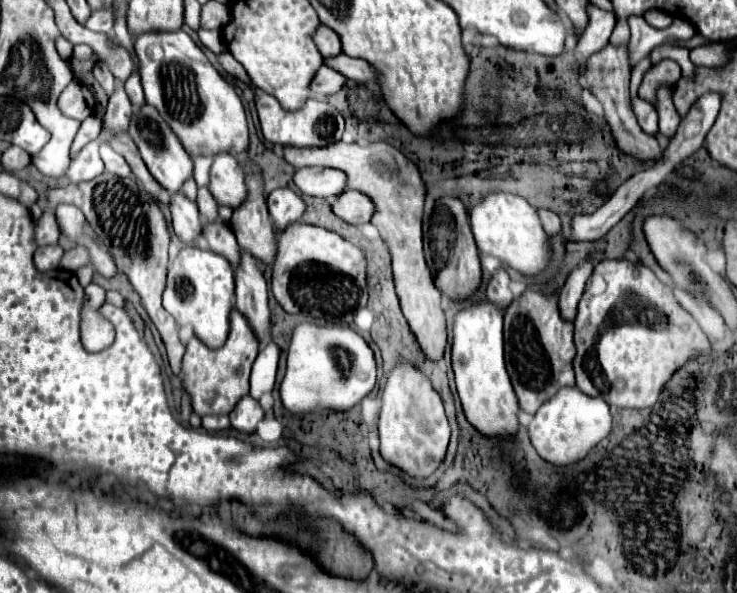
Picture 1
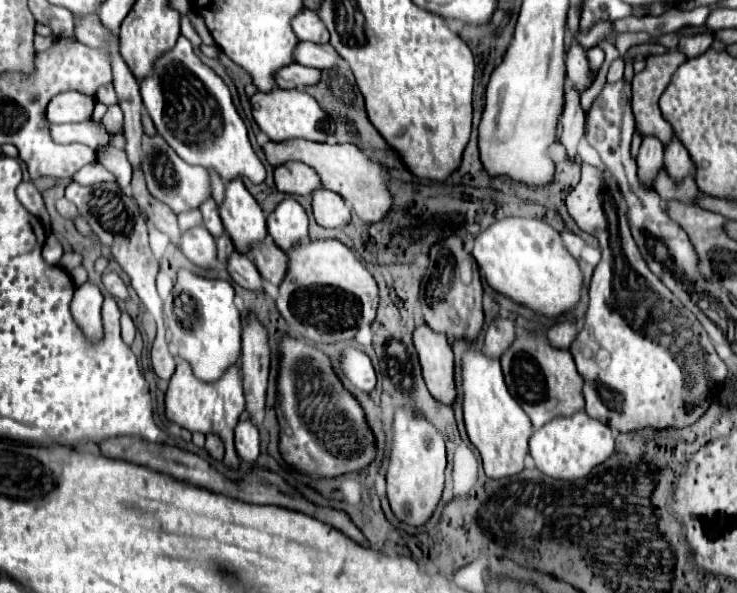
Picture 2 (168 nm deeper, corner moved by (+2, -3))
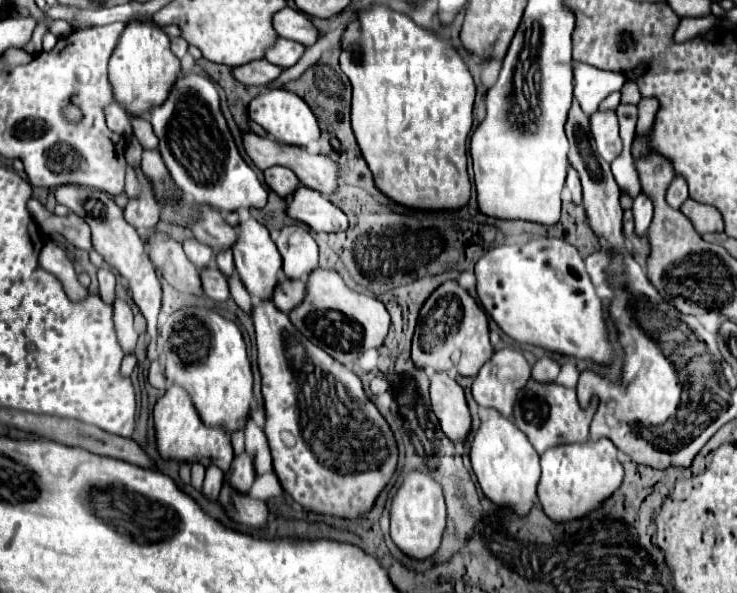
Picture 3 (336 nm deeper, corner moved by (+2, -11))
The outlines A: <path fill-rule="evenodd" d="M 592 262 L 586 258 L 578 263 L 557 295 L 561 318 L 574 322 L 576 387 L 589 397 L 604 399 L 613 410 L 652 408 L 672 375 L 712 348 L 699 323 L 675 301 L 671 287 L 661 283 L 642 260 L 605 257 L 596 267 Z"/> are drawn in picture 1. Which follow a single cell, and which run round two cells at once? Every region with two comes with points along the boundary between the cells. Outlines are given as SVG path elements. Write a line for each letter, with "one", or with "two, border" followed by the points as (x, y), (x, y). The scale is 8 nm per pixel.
A: two, border (593, 267), (578, 300), (574, 321)

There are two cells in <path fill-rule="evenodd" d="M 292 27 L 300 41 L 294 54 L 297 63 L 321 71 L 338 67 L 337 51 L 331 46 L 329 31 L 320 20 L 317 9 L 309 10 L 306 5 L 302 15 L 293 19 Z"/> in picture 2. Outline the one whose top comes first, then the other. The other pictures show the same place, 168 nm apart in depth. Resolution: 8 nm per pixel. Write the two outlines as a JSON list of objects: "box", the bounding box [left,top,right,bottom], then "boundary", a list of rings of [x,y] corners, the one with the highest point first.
[{"box":[292,5,330,44],"boundary":[[[306,5],[302,15],[293,19],[292,27],[299,41],[317,44],[330,43],[329,31],[320,20],[315,8],[309,10],[309,6]]]},{"box":[294,41,340,71],"boundary":[[[300,41],[294,56],[297,63],[321,71],[331,71],[332,68],[338,67],[340,62],[337,51],[331,43],[317,44]]]}]

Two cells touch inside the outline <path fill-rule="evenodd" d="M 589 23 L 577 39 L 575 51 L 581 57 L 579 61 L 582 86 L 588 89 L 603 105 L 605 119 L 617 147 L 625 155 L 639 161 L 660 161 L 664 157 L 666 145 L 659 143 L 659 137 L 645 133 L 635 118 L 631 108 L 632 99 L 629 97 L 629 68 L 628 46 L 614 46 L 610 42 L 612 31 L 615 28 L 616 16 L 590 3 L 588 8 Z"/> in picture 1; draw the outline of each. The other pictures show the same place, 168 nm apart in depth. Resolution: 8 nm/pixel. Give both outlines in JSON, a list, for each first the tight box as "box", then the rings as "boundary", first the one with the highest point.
[{"box":[575,3,617,72],"boundary":[[[590,3],[588,15],[588,27],[578,37],[575,47],[577,55],[581,57],[578,67],[580,72],[592,55],[597,54],[598,50],[603,50],[607,44],[611,43],[610,38],[617,20],[615,15],[597,7],[594,3]]]},{"box":[580,44,666,161],"boundary":[[[607,44],[603,50],[598,50],[597,54],[592,55],[586,66],[580,73],[582,86],[588,89],[603,105],[605,119],[617,147],[625,155],[639,161],[660,161],[664,157],[666,145],[659,143],[659,137],[645,133],[635,118],[635,113],[631,108],[632,99],[629,97],[629,78],[631,72],[629,68],[628,46],[614,46]]]}]

